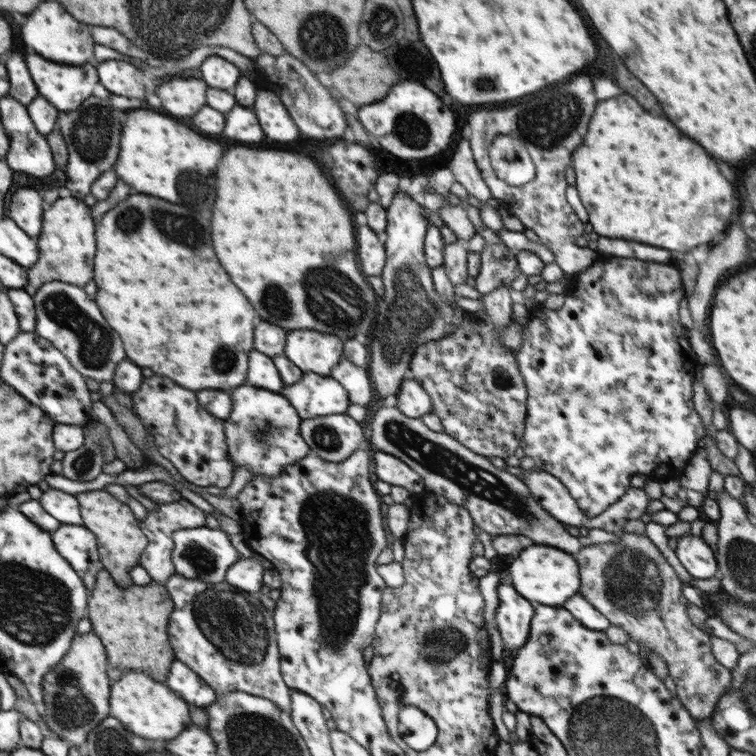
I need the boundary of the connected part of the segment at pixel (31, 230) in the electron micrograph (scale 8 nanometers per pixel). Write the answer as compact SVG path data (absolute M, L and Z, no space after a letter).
M18 188L13 193L8 216L24 230L27 236L38 238L42 224L42 196L34 188Z

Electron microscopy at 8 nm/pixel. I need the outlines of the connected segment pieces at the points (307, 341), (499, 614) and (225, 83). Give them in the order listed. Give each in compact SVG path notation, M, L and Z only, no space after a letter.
M294 330L287 333L284 354L302 372L316 372L320 376L330 376L332 366L338 364L342 356L342 340L316 330Z
M506 576L504 578L498 585L499 603L498 609L496 609L495 620L503 644L508 647L508 650L518 650L526 643L526 639L528 639L531 620L535 613L534 604L526 600L523 596L520 596L512 586L508 586Z
M219 55L208 56L199 67L202 72L202 80L209 87L226 90L232 94L238 79L242 76L236 65Z

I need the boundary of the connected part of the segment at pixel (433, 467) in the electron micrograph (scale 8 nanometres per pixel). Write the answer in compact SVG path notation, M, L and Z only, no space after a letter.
M398 407L380 408L374 414L372 436L369 446L373 451L382 451L404 461L422 478L425 491L444 496L446 500L464 506L471 514L478 530L495 536L524 535L536 544L548 544L570 554L576 554L582 544L570 536L566 528L548 516L530 488L520 477L490 463L490 459L465 448L455 438L444 432L434 432L422 419L410 418Z

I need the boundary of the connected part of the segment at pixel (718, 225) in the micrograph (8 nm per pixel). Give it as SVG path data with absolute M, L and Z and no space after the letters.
M630 94L604 100L596 106L588 134L572 156L576 185L590 224L600 237L634 240L666 250L690 250L710 242L728 224L734 212L734 186L722 176L718 164L692 140L682 136L666 118L648 114Z

